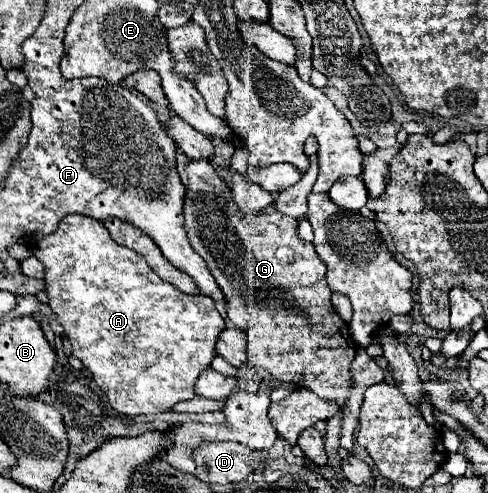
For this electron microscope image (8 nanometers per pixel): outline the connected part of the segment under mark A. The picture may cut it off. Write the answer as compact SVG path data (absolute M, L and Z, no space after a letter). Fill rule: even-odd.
M68 215L60 221L56 233L44 237L32 251L44 263L48 305L64 327L72 343L72 353L92 373L96 385L106 393L114 411L122 415L150 415L170 411L180 401L196 397L194 385L204 369L210 369L216 357L214 345L224 319L206 295L186 295L162 281L138 253L118 245L104 223Z

